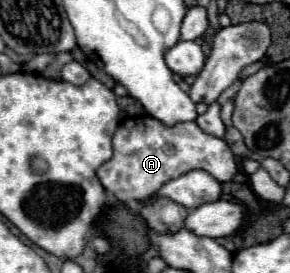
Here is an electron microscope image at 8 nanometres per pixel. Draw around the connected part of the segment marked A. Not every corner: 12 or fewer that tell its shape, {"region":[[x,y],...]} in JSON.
{"region":[[125,118],[97,178],[117,200],[151,198],[189,170],[229,182],[227,142],[195,122]]}

